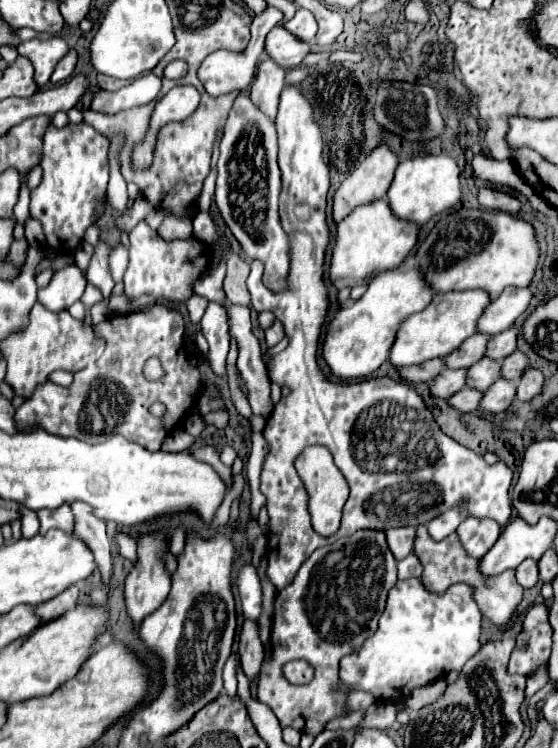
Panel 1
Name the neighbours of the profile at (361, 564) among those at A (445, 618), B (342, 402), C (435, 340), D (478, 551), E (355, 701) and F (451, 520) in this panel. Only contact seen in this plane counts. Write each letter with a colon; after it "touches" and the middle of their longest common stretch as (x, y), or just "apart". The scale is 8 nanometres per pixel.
A: touches (364, 641)
B: touches (326, 545)
C: apart
D: apart
E: touches (347, 700)
F: apart

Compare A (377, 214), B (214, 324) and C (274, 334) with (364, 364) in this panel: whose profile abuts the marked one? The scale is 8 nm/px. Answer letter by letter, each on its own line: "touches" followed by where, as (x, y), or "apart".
A: touches (383, 271)
B: apart
C: apart

